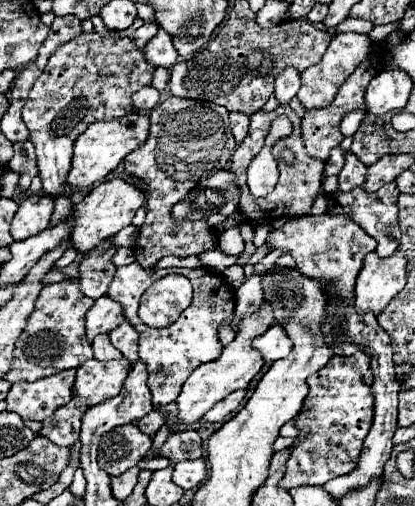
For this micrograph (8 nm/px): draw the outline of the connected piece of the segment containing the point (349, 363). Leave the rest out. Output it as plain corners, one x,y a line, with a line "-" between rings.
357,351
357,355
335,355
315,375
309,377
309,395
295,419
297,437
289,447
291,457
285,463
285,475
279,483
283,489
299,485
323,485
329,479
349,473
359,459
361,445
373,423
373,393
363,383
363,375
369,369
369,355

